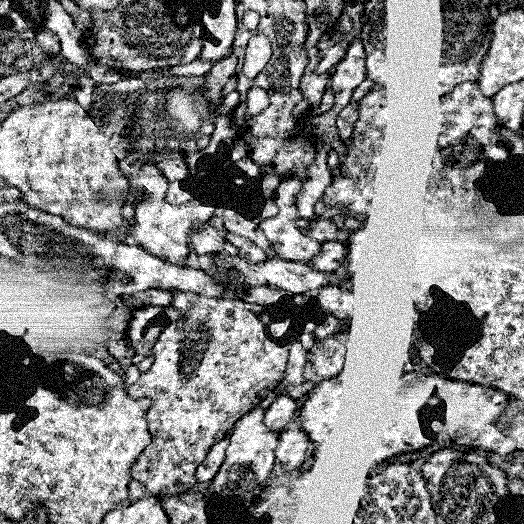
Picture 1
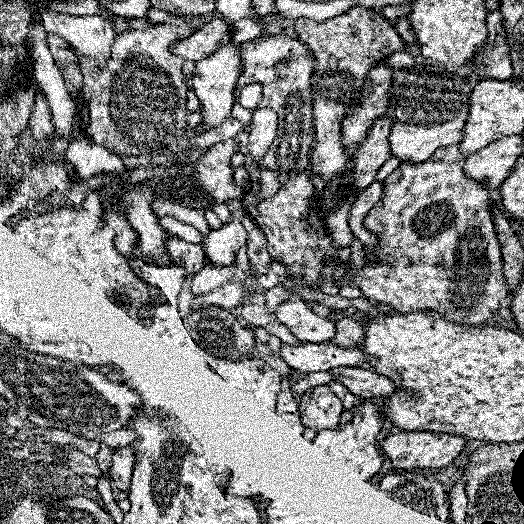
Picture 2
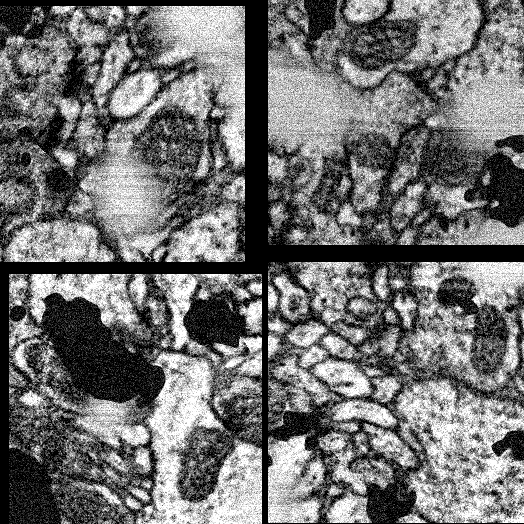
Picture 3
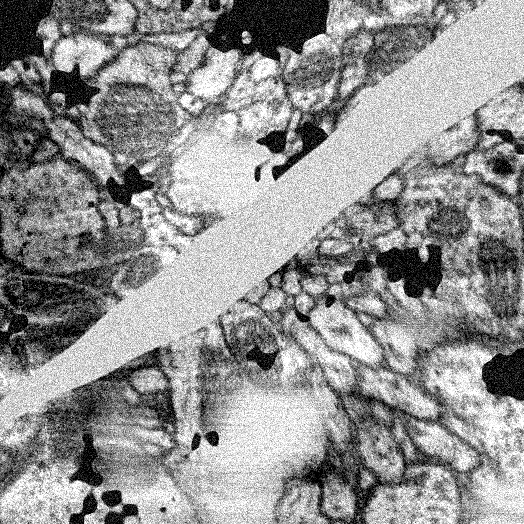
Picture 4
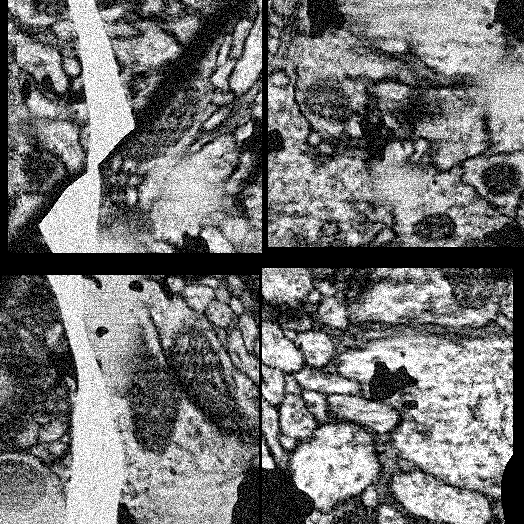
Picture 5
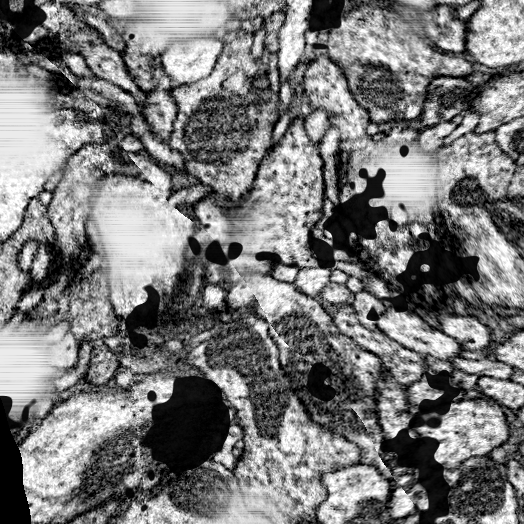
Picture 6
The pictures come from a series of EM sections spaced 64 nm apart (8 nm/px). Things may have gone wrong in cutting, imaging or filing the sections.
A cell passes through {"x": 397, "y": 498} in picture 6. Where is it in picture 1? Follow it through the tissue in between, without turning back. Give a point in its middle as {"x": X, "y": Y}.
{"x": 293, "y": 441}

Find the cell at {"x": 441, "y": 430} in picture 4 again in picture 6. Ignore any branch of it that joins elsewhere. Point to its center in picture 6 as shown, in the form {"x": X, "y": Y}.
{"x": 509, "y": 393}

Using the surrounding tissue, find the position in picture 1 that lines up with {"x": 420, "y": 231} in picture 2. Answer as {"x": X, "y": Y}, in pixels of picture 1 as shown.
{"x": 448, "y": 159}

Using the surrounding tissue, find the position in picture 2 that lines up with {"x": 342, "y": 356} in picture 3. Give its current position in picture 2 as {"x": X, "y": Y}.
{"x": 301, "y": 299}

